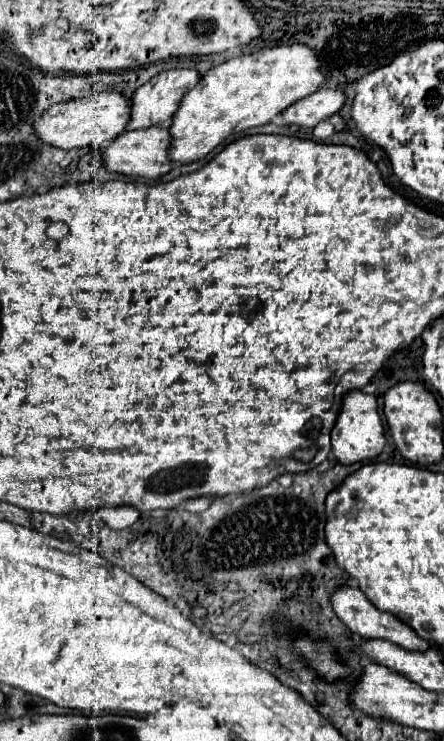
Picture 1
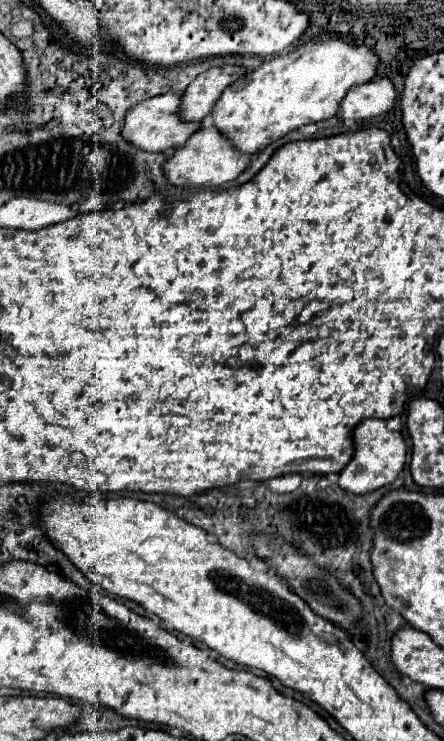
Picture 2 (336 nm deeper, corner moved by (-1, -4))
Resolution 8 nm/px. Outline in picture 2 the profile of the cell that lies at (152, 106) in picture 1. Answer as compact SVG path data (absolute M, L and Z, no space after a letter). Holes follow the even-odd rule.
M214 66L202 72L180 94L178 116L184 122L200 122L206 114L210 114L212 104L218 100L222 90L244 74L246 70L240 66Z

